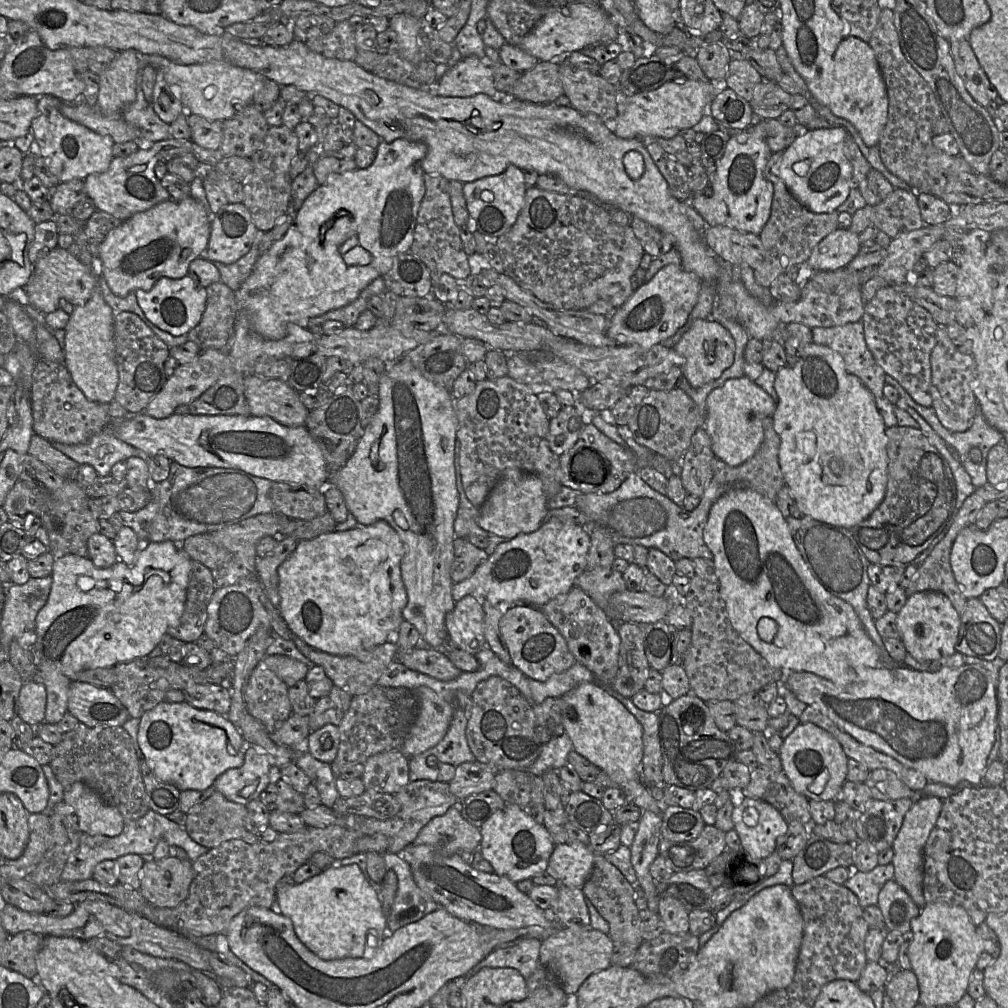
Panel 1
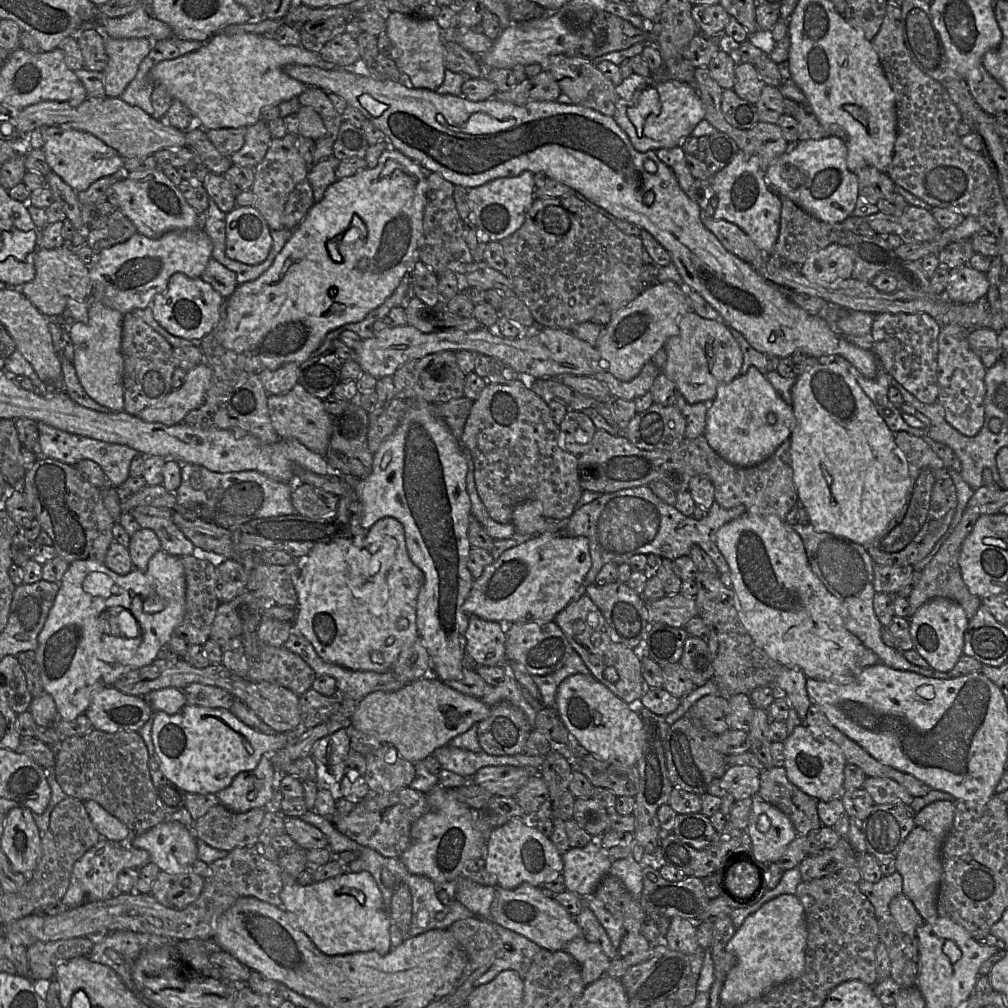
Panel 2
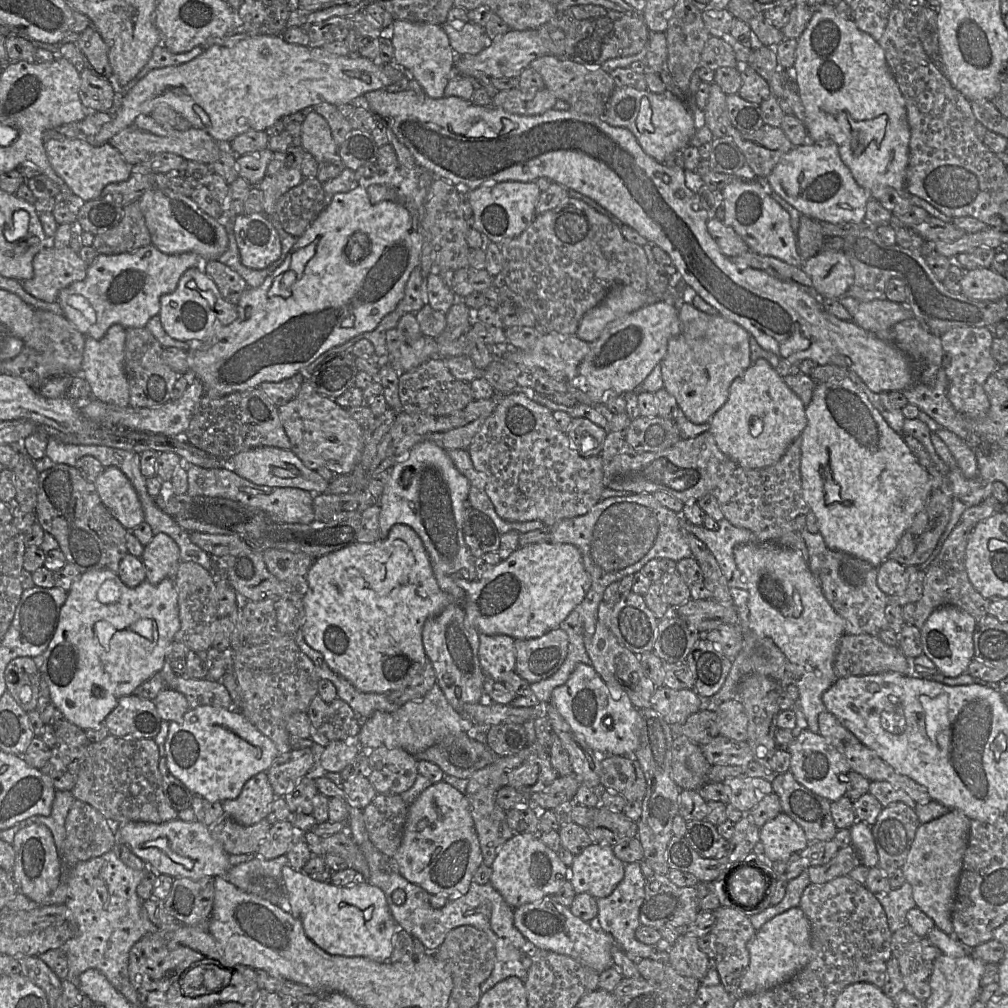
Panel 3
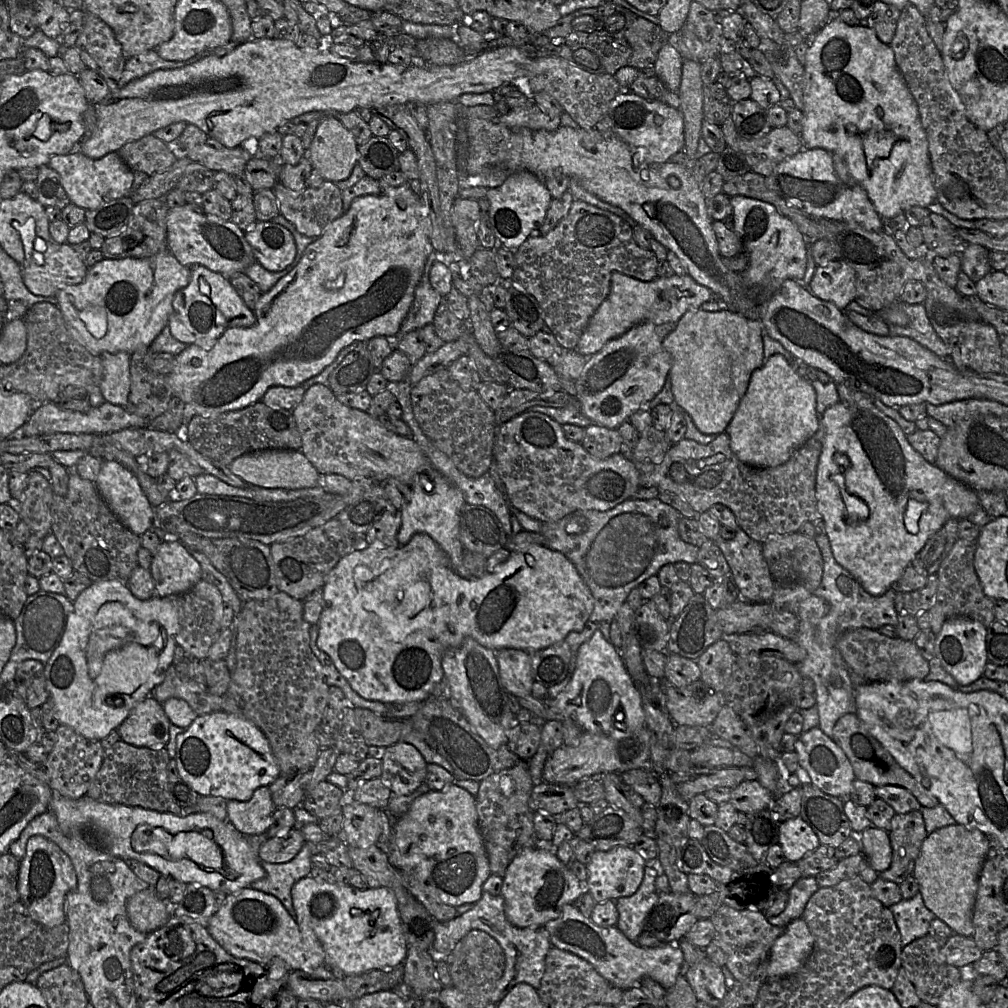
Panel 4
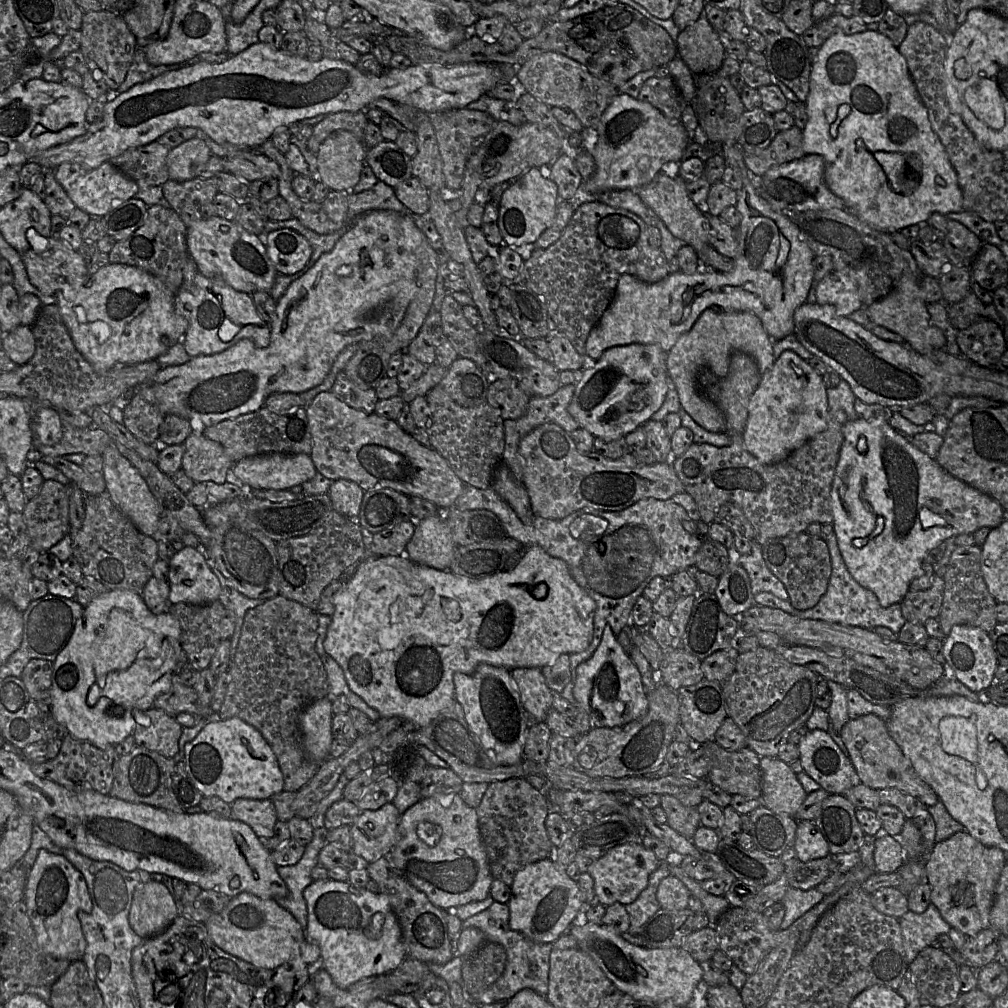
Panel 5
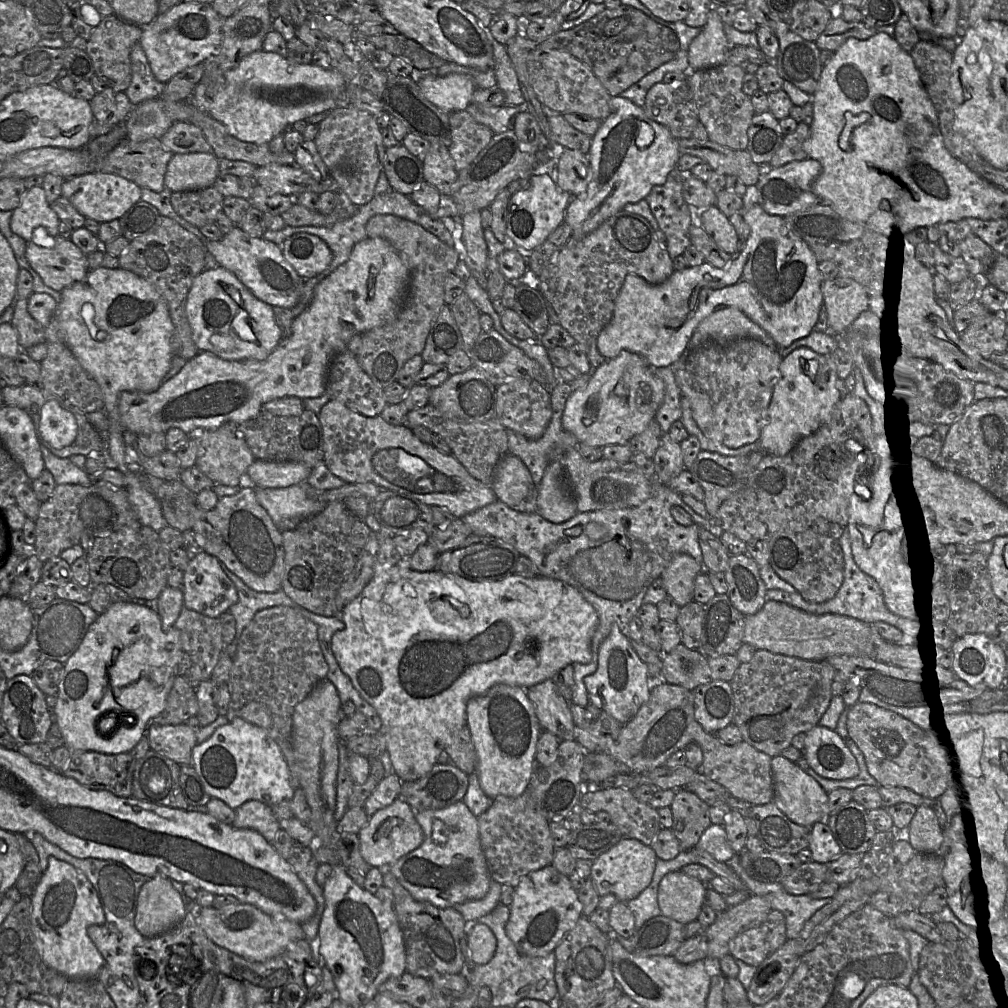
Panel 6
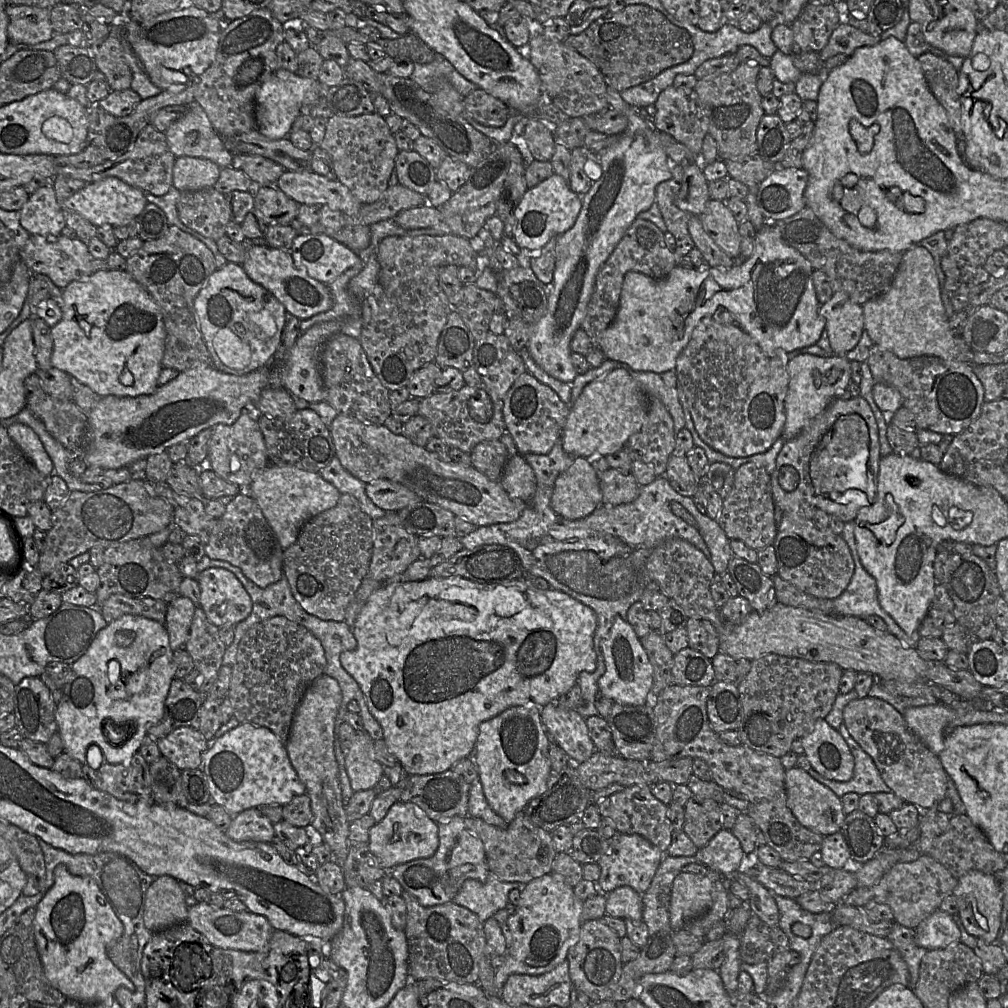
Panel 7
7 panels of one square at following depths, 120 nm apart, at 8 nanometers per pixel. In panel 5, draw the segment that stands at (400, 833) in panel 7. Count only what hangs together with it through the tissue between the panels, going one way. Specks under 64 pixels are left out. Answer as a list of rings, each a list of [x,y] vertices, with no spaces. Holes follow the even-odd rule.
[[[390,802],[377,810],[361,811],[350,825],[352,852],[356,858],[372,863],[389,856],[398,840],[401,813]]]

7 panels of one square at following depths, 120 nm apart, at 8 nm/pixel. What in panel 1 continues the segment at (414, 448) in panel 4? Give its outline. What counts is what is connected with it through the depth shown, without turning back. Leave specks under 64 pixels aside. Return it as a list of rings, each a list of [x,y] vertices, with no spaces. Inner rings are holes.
[[[248,374],[244,392],[252,416],[269,417],[286,427],[305,425],[309,410],[300,401],[299,393],[286,382]]]

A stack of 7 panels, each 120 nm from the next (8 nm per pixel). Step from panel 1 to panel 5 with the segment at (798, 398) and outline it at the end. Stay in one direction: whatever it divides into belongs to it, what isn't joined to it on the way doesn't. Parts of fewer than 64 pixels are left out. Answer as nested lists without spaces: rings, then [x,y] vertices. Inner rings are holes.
[[[848,421],[843,426],[843,437],[830,492],[833,532],[847,570],[876,595],[882,607],[902,601],[926,554],[939,543],[959,534],[974,534],[982,527],[994,528],[1007,517],[998,501],[949,474],[936,458],[916,448],[887,421]]]

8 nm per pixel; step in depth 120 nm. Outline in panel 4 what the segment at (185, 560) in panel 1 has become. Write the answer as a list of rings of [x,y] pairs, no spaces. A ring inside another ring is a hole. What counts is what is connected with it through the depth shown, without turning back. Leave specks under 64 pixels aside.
[[[106,580],[93,582],[83,590],[73,602],[73,610],[69,613],[62,638],[49,660],[44,664],[45,685],[49,697],[53,703],[56,718],[60,724],[68,725],[77,733],[91,740],[102,740],[113,730],[117,730],[120,724],[127,718],[130,710],[140,701],[151,695],[152,690],[161,684],[166,676],[174,658],[176,635],[179,632],[179,617],[177,595],[166,597],[154,596],[148,600],[140,600],[135,597],[125,582],[119,580]]]

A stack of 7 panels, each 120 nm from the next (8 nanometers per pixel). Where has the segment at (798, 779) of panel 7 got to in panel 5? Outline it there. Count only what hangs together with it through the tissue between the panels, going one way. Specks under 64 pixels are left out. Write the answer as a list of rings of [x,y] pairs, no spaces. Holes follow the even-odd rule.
[[[761,757],[762,804],[779,814],[794,817],[807,793],[789,764],[777,757]]]

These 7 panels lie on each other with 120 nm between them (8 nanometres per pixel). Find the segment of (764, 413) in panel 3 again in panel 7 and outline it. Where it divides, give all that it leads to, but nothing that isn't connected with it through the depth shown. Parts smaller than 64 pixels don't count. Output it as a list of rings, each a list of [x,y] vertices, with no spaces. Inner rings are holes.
[[[800,354],[788,361],[787,371],[790,380],[784,401],[786,419],[780,437],[785,441],[798,435],[835,398],[844,393],[852,381],[850,360],[845,356],[820,357],[812,354]]]

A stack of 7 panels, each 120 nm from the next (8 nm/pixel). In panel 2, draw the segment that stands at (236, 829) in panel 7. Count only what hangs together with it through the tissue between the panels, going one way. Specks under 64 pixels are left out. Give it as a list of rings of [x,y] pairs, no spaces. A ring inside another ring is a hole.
[[[263,756],[255,769],[239,773],[229,787],[219,791],[216,795],[221,804],[237,813],[263,808],[271,800],[274,791],[278,790],[279,776],[269,756]]]

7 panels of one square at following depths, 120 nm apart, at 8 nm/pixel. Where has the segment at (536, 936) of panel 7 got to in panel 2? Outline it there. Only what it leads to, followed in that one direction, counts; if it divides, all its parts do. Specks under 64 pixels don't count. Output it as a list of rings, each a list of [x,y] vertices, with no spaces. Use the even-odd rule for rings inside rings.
[[[520,818],[492,829],[482,859],[485,861],[485,869],[495,875],[498,886],[508,890],[522,884],[541,887],[561,875],[563,870],[561,855],[550,838]]]

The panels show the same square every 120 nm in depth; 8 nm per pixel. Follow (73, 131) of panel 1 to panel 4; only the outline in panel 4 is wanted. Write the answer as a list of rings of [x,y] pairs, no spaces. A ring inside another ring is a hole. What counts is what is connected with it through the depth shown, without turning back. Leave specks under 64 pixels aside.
[[[76,150],[52,156],[48,165],[59,175],[70,201],[84,210],[97,209],[132,192],[133,170],[122,160],[118,152],[110,152],[99,159],[92,159]]]

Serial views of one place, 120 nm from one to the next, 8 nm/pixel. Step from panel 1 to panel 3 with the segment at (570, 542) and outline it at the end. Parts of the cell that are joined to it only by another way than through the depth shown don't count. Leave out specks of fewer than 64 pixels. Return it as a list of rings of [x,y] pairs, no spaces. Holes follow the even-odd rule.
[[[549,542],[518,547],[481,578],[473,581],[458,579],[458,585],[464,590],[463,606],[467,619],[479,633],[532,639],[560,627],[585,598],[590,588],[590,576],[576,546]]]

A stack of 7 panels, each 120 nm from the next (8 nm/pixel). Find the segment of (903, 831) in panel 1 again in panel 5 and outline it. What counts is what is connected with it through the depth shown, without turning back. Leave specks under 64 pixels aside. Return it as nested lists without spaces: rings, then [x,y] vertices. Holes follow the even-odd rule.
[[[967,830],[957,832],[952,836],[950,836],[949,838],[941,842],[935,843],[924,861],[927,883],[931,887],[931,903],[939,910],[941,916],[948,924],[950,924],[958,931],[965,934],[967,937],[973,937],[977,935],[981,930],[990,928],[990,911],[994,901],[995,888],[1006,861],[1007,861],[1007,854],[1003,850],[1001,850],[998,847],[983,845],[977,839],[972,837]]]

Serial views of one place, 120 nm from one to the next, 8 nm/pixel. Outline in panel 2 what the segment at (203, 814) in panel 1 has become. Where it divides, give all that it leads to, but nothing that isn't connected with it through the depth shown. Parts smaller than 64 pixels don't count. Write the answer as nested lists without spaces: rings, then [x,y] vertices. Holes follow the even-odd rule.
[[[219,803],[195,821],[193,832],[218,850],[230,852],[236,848],[255,847],[265,813],[263,808],[237,813]]]

